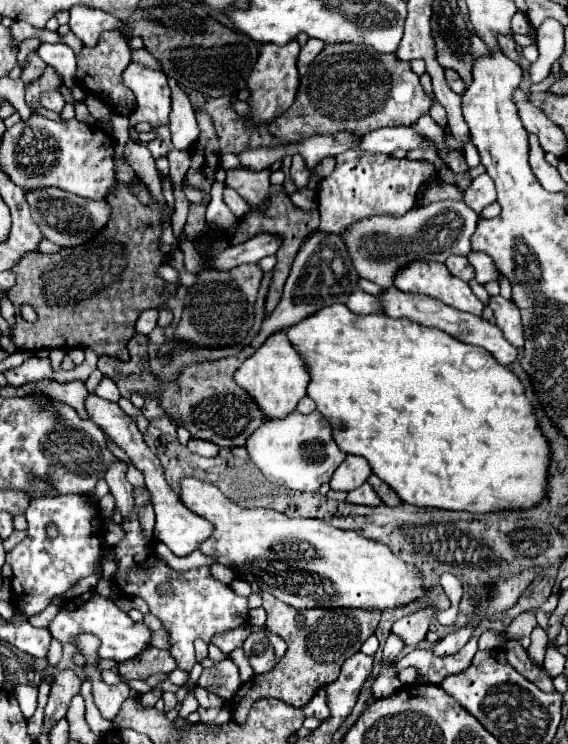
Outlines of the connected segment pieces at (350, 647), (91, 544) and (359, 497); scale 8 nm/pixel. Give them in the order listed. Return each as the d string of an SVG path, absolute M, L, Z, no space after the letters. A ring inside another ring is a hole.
M265 591L261 593L261 599L261 607L267 611L265 627L287 643L287 653L275 665L275 669L263 675L253 675L239 687L229 707L231 717L237 723L243 723L251 705L263 697L277 697L283 703L297 709L307 705L323 685L337 679L341 663L361 649L365 639L377 631L381 619L381 613L363 609L303 609L299 613L299 609L281 603Z
M57 495L33 499L25 511L27 537L7 553L7 563L13 567L11 589L15 593L15 607L31 617L41 613L55 597L69 591L79 579L95 573L95 563L103 547L103 523L99 509L87 501L85 495ZM55 523L57 537L47 537L47 527Z
M363 483L361 487L353 489L353 491L347 495L347 501L355 503L355 505L369 505L369 507L381 505L381 499L377 497L377 493L371 489L369 483Z

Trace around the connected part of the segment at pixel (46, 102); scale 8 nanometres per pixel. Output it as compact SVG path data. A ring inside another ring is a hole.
M45 91L45 93L41 93L41 95L39 95L39 103L41 103L45 109L55 111L55 113L59 113L59 111L63 109L63 105L65 105L63 95L61 95L59 91Z

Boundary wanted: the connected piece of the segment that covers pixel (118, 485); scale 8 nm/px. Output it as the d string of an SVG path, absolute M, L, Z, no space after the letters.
M123 461L111 463L109 469L105 471L105 481L107 481L109 491L115 497L115 505L123 517L127 517L133 509L133 487L125 479L125 473L127 473L127 465Z

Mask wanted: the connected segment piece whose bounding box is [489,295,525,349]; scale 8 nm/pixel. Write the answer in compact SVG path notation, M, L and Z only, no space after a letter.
M501 295L491 297L489 307L493 309L495 319L497 319L497 327L503 331L505 339L511 345L515 345L515 347L521 349L523 343L525 343L525 337L523 337L523 323L521 323L519 307L513 301L503 299Z

